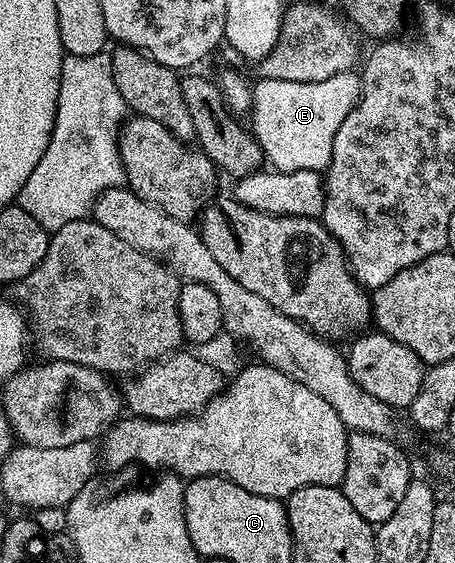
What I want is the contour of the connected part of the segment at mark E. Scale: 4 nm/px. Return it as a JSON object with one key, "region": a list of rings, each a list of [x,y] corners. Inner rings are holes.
{"region":[[[355,70],[313,83],[260,79],[252,88],[250,130],[273,168],[323,172],[334,149],[334,133],[338,133],[338,125],[346,121],[359,99],[360,76]]]}

